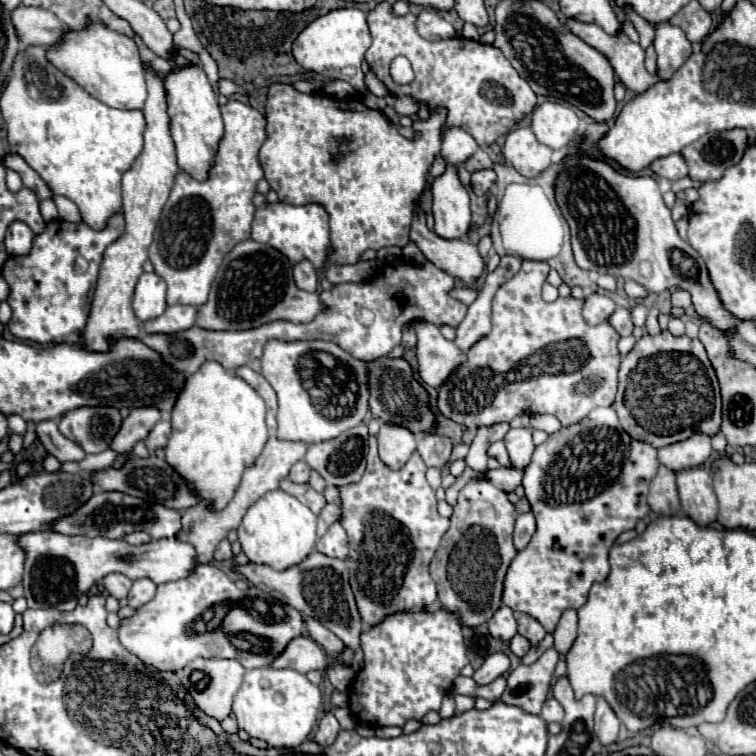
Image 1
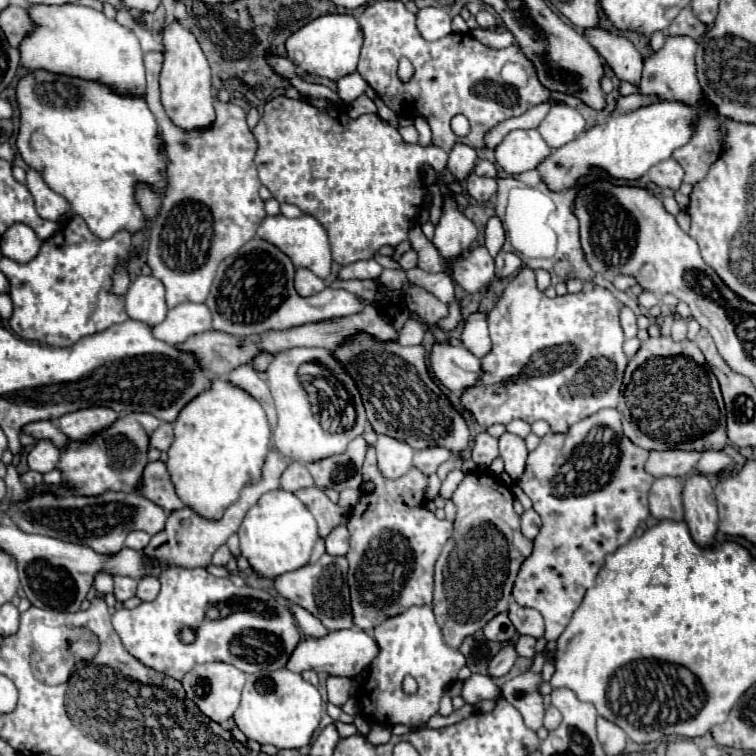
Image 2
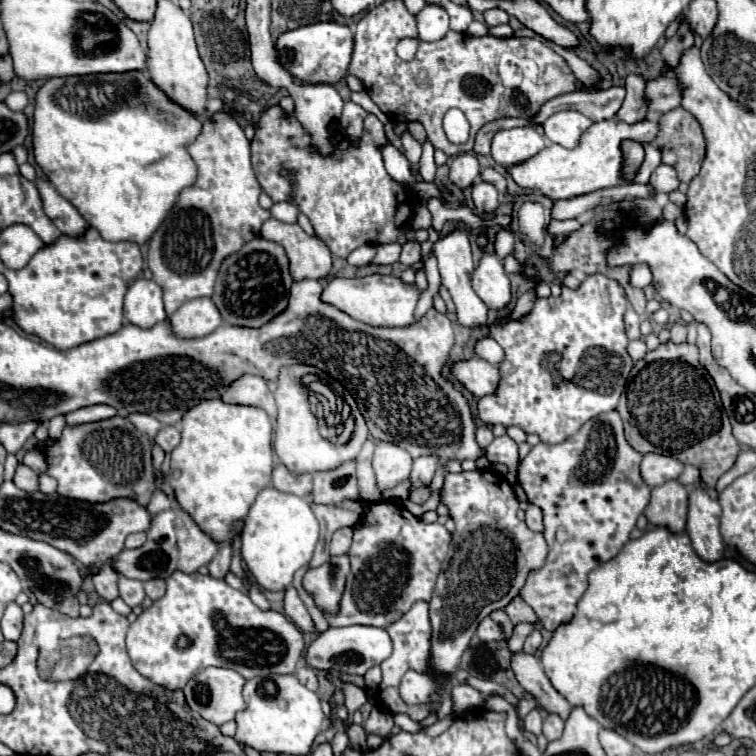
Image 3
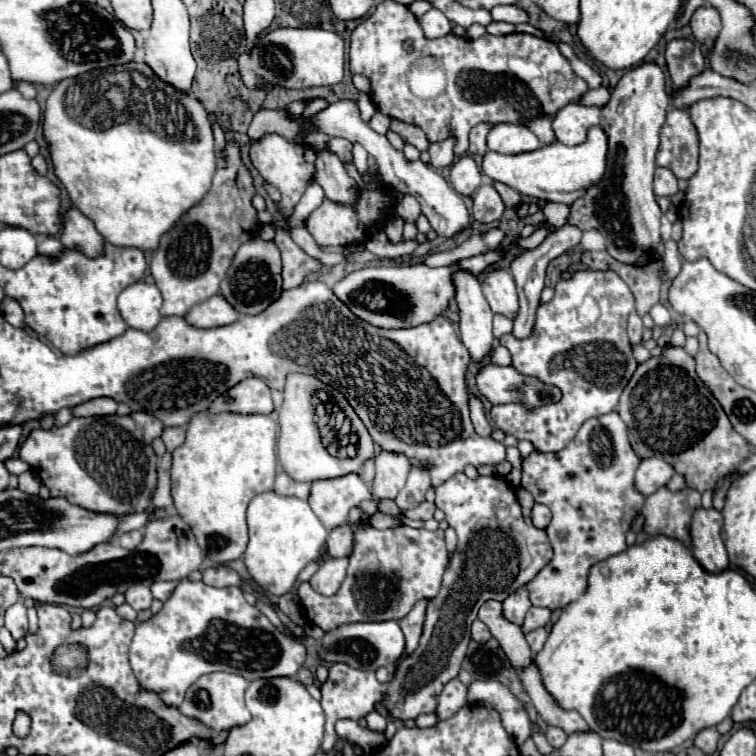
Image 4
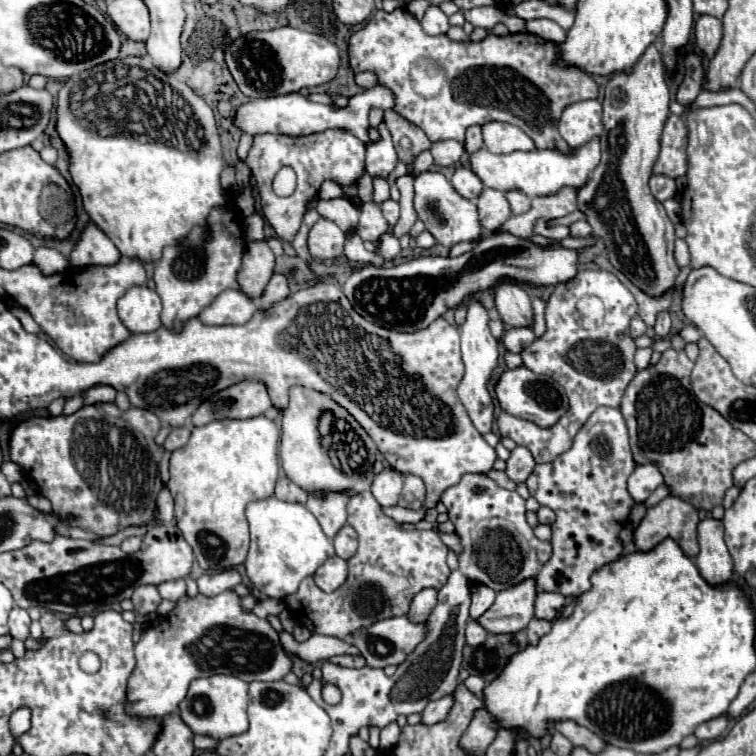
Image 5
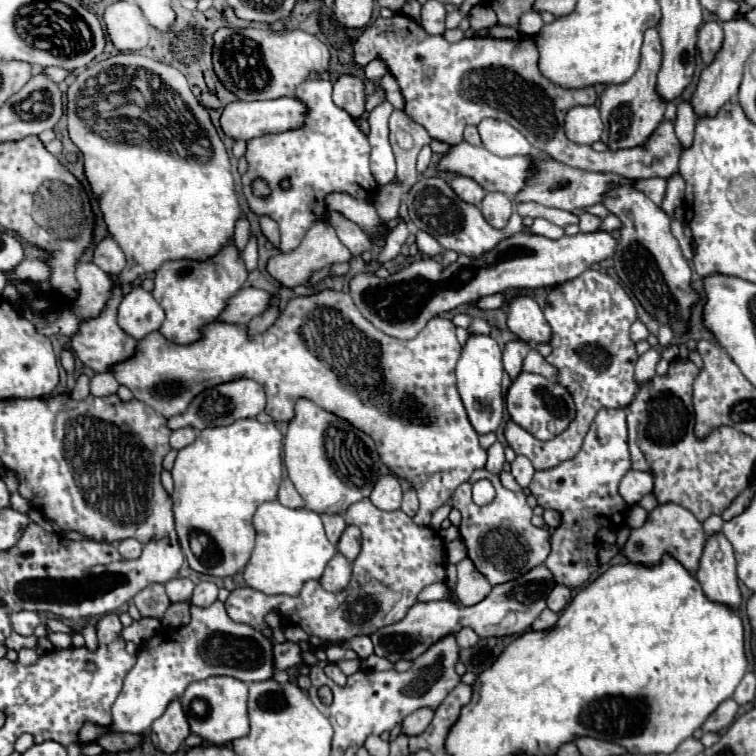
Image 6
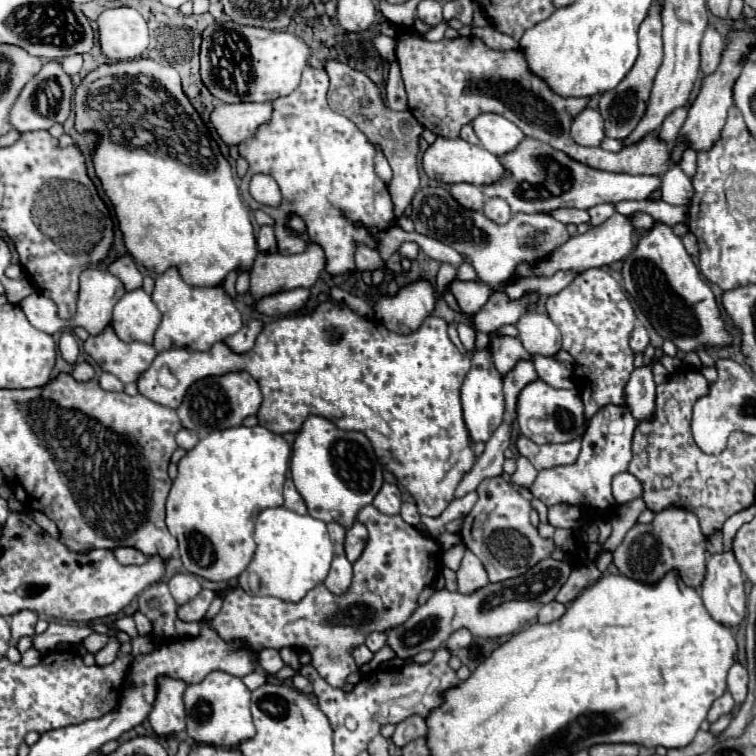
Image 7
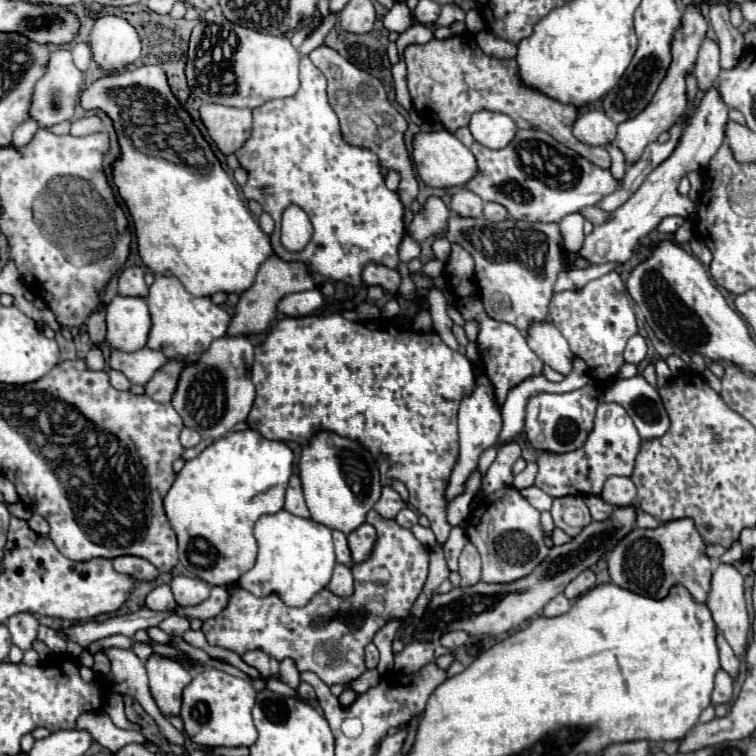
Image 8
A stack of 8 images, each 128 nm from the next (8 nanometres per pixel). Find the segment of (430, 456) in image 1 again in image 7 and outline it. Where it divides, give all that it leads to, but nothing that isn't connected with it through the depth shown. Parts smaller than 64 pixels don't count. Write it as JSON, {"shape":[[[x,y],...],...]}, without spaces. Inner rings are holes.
{"shape":[[[404,502],[404,504],[402,504],[400,516],[402,516],[402,520],[404,520],[406,524],[410,524],[410,526],[418,526],[418,524],[420,524],[420,514],[418,514],[418,510],[416,510],[416,506],[414,506],[412,502]]]}

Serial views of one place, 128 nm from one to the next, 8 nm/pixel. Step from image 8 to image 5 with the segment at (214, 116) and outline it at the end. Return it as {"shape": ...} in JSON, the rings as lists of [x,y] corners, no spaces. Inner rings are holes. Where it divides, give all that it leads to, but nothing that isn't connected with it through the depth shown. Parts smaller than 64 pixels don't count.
{"shape":[[[376,84],[374,88],[368,88],[360,92],[358,96],[350,98],[348,108],[332,110],[328,104],[312,102],[310,98],[292,92],[284,96],[272,96],[272,98],[260,98],[250,100],[242,104],[234,114],[234,126],[242,132],[256,136],[256,134],[286,134],[286,136],[304,136],[312,132],[320,132],[324,128],[348,128],[354,136],[364,140],[368,144],[368,112],[370,108],[392,108],[394,106],[394,92],[382,84]]]}

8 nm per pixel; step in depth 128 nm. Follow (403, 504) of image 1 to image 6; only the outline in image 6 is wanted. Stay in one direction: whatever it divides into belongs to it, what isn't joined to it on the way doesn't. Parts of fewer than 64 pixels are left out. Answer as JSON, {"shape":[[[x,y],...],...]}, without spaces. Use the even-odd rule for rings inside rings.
{"shape":[[[364,498],[348,508],[344,520],[346,524],[354,524],[362,530],[362,550],[352,562],[352,582],[344,592],[332,594],[316,580],[306,582],[298,596],[268,596],[248,586],[236,588],[224,602],[228,616],[234,622],[250,624],[254,630],[272,640],[272,630],[264,620],[264,616],[272,610],[284,622],[290,620],[292,624],[304,628],[310,636],[318,636],[326,642],[344,642],[402,620],[418,602],[418,594],[424,586],[446,580],[446,552],[442,538],[432,528],[414,524],[402,510],[382,512]]]}

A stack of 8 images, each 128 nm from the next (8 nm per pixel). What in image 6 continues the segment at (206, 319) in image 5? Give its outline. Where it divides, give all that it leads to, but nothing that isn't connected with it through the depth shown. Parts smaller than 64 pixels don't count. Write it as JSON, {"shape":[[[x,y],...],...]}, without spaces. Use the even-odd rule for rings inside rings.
{"shape":[[[242,288],[240,292],[236,292],[236,296],[232,296],[232,300],[228,302],[228,308],[224,310],[224,316],[220,320],[226,324],[246,326],[248,320],[252,320],[254,316],[262,314],[268,308],[270,298],[272,298],[272,294],[266,290]]]}

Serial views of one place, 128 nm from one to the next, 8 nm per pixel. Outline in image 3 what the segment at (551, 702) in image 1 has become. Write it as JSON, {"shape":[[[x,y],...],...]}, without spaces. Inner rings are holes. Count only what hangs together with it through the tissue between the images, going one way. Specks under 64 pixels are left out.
{"shape":[[[548,714],[544,718],[544,736],[546,736],[546,740],[548,742],[558,740],[562,736],[562,732],[564,732],[564,720],[560,720],[560,716],[556,716],[556,714]]]}

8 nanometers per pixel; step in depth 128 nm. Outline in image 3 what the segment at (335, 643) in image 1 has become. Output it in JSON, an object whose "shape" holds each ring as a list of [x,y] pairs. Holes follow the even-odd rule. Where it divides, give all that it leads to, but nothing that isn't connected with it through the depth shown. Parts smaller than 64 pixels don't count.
{"shape":[[[290,586],[286,590],[286,596],[284,596],[284,612],[286,616],[302,630],[302,632],[314,632],[314,622],[306,610],[306,606],[302,604],[298,592],[294,586]]]}

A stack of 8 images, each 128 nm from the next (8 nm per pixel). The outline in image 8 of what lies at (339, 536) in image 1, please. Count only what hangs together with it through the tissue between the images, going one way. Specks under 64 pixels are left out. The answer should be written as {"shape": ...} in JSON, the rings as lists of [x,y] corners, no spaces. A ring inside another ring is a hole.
{"shape":[[[362,524],[360,528],[356,528],[350,536],[348,536],[348,546],[352,550],[352,560],[354,562],[364,562],[374,548],[376,542],[376,530],[370,524]]]}

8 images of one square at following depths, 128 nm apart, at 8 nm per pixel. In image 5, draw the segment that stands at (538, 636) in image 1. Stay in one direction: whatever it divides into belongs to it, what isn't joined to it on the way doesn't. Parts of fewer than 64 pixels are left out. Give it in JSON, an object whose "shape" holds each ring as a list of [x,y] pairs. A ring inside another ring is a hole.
{"shape":[[[528,578],[516,586],[500,590],[494,604],[476,620],[490,634],[516,634],[534,618],[536,580]]]}

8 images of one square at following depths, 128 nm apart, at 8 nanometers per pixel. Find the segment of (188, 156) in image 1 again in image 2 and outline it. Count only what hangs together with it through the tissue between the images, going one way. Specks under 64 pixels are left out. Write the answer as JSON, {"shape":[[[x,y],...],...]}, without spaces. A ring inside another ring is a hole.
{"shape":[[[172,20],[166,22],[166,26],[162,28],[162,44],[164,44],[162,50],[164,64],[160,70],[160,94],[168,116],[176,126],[184,130],[204,128],[204,124],[212,124],[214,100],[210,86],[210,66],[194,34],[182,22]]]}

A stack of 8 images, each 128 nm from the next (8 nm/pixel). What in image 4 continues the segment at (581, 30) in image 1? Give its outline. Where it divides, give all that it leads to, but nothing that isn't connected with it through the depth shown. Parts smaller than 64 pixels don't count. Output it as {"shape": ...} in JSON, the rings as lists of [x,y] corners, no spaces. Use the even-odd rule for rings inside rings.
{"shape":[[[648,63],[629,69],[618,80],[618,84],[610,92],[610,100],[606,106],[602,106],[602,116],[600,126],[604,128],[608,136],[608,158],[606,158],[606,172],[600,182],[596,182],[588,192],[572,202],[572,212],[568,222],[578,226],[580,230],[600,230],[606,242],[608,254],[622,262],[630,264],[636,268],[642,268],[654,260],[660,258],[658,246],[662,244],[662,234],[660,234],[660,218],[662,210],[656,202],[656,196],[652,192],[652,178],[654,178],[654,156],[660,146],[660,128],[666,120],[666,112],[670,110],[670,96],[666,90],[664,82],[664,72],[655,63]],[[540,228],[530,238],[518,238],[518,244],[524,246],[524,248],[528,248],[528,250],[532,250],[532,248],[538,248],[544,242],[546,236],[548,236],[548,230],[546,228]]]}

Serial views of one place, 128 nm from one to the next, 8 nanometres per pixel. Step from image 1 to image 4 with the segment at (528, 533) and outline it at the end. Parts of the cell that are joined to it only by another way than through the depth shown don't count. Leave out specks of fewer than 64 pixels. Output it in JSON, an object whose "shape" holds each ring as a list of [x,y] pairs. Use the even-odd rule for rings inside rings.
{"shape":[[[534,504],[534,508],[532,508],[532,524],[536,528],[546,528],[548,522],[550,522],[550,518],[552,518],[552,512],[550,512],[548,506]]]}

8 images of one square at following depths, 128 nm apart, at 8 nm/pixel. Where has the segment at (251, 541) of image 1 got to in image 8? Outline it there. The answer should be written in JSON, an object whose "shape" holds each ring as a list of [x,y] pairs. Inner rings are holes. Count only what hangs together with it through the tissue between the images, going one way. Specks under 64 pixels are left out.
{"shape":[[[280,510],[262,516],[254,526],[254,536],[258,540],[256,566],[240,578],[240,588],[254,596],[276,594],[288,606],[304,606],[330,582],[336,566],[330,528]]]}

